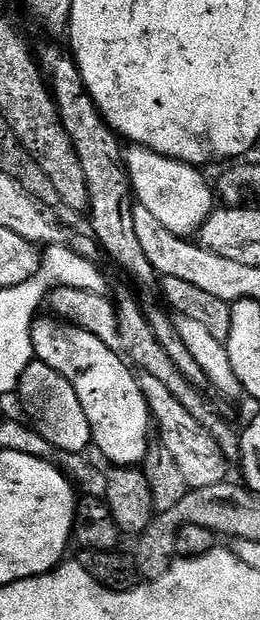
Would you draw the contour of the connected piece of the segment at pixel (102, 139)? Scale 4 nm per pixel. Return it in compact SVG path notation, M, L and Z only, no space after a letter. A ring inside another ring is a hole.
M57 46L43 47L41 54L39 50L39 65L41 73L45 75L49 83L49 89L53 91L53 99L57 105L63 128L67 136L71 136L75 156L79 156L79 164L83 164L83 176L87 179L87 196L89 197L87 217L95 242L98 242L105 249L106 254L133 277L132 285L141 293L139 301L147 316L147 322L151 324L152 332L158 337L159 344L166 349L167 356L174 361L179 372L196 386L206 387L208 380L203 373L203 368L199 367L199 364L192 358L191 352L184 345L183 336L179 335L174 317L169 316L170 311L160 301L157 303L149 295L158 293L159 276L155 268L151 268L151 263L148 262L135 233L135 216L133 215L135 199L133 185L129 179L129 170L125 166L122 139L105 123L105 118L99 112L91 92L87 92L87 84L83 84L83 76L79 72L77 61L73 59L68 49L60 50Z

